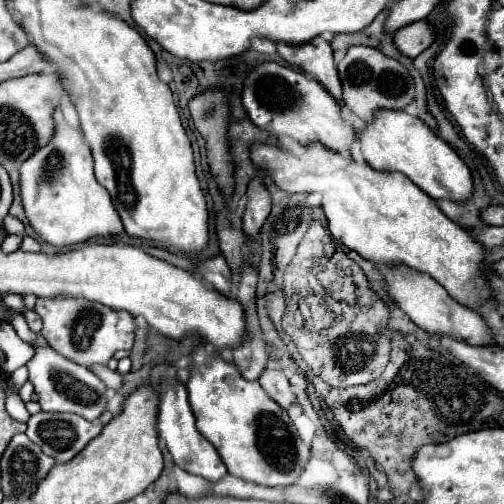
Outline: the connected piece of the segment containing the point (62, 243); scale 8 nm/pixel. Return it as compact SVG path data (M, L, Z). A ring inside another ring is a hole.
M61 109L55 111L55 135L51 143L31 155L21 165L19 173L23 209L41 241L63 249L91 239L117 237L125 233L111 197L93 175L91 149L83 143L81 133L65 123Z

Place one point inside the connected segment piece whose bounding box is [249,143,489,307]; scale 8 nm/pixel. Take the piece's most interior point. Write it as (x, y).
(383, 216)

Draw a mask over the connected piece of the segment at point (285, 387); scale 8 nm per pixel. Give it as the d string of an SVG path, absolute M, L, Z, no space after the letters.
M269 363L269 367L265 367L263 375L259 377L259 383L267 391L267 395L273 401L277 401L281 407L287 409L287 407L291 407L291 403L295 403L295 395L291 393L291 385L277 365Z

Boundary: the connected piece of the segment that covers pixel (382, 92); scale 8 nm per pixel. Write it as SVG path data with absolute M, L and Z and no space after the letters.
M365 45L349 47L345 57L337 63L339 79L343 83L343 101L345 105L359 115L363 121L369 121L373 111L383 109L405 109L415 99L413 77L409 71L395 59L385 57L381 51Z

